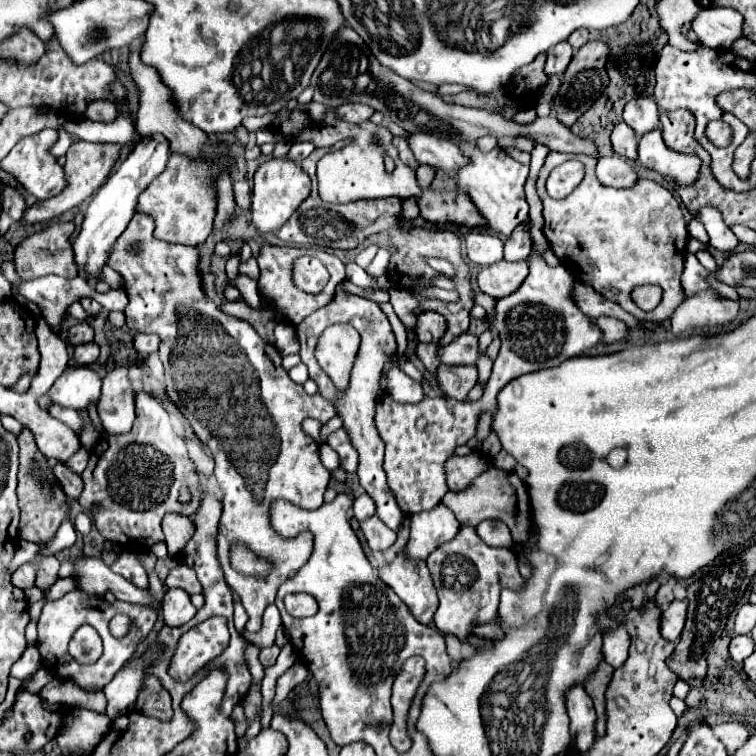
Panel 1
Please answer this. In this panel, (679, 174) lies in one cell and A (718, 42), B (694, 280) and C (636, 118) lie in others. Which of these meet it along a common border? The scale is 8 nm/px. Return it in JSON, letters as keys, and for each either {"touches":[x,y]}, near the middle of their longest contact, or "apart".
{"A":"apart","B":"apart","C":{"touches":[648,132]}}

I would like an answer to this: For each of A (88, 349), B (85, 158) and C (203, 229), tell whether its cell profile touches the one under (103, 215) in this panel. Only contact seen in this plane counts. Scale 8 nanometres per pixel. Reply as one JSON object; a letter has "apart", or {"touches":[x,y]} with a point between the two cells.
{"A":"apart","B":{"touches":[102,184]},"C":{"touches":[151,181]}}

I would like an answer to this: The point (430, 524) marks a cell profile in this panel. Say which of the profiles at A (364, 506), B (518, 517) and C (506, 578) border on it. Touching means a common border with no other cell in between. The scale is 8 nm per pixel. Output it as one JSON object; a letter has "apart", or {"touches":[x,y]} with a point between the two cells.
{"A":"apart","B":{"touches":[452,511]},"C":{"touches":[444,542]}}

